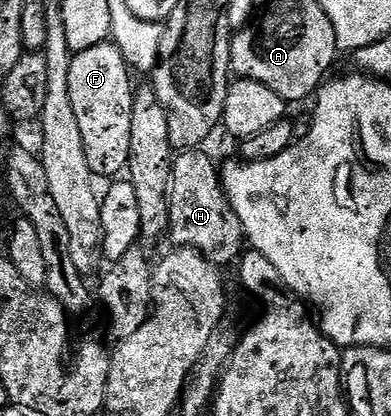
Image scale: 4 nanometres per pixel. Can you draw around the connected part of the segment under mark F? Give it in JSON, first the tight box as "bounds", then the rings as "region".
{"bounds":[68,41,136,177],"region":[[[107,41],[96,45],[92,49],[84,49],[77,52],[74,55],[72,61],[72,69],[68,75],[68,93],[72,93],[72,110],[76,113],[76,121],[80,124],[80,134],[84,137],[84,157],[88,157],[88,165],[90,166],[90,172],[95,177],[102,177],[102,175],[114,175],[110,177],[118,177],[118,175],[127,170],[130,161],[130,146],[132,145],[132,105],[134,104],[134,93],[136,90],[135,84],[130,84],[130,76],[132,76],[132,70],[129,64],[126,63],[126,59],[121,55],[121,49],[113,41]]]}

